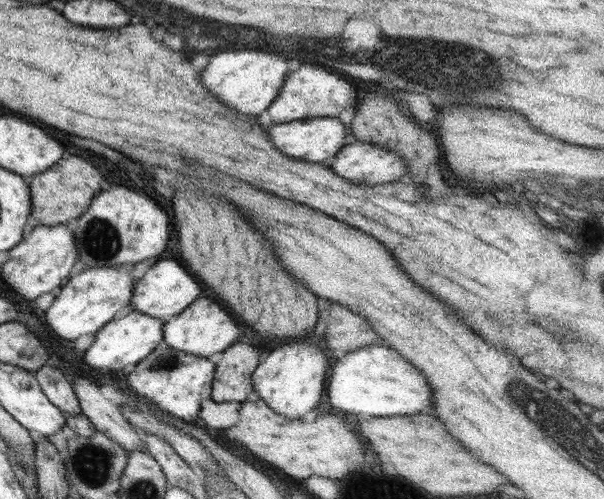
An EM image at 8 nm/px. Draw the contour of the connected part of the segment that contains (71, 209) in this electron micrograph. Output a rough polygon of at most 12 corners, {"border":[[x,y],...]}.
{"border":[[83,157],[24,177],[39,225],[74,222],[112,182]]}

